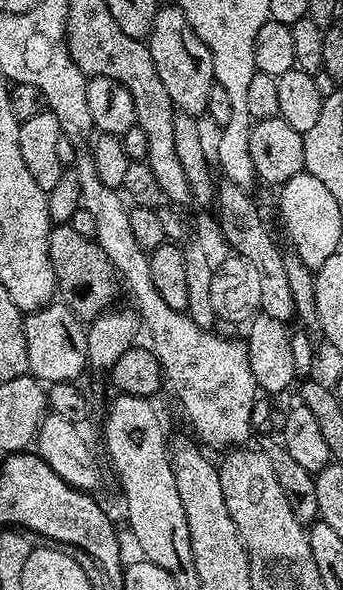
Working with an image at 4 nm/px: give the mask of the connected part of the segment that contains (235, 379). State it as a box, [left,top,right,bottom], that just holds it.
[75,153,259,451]

